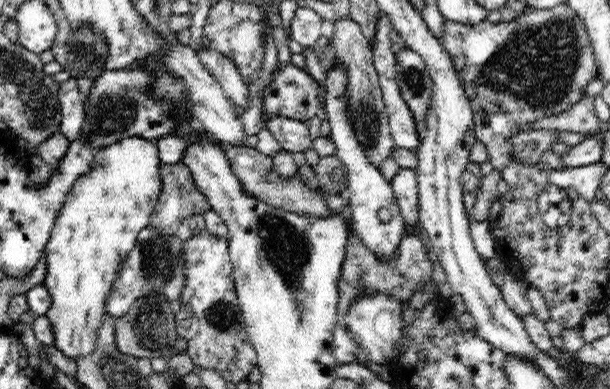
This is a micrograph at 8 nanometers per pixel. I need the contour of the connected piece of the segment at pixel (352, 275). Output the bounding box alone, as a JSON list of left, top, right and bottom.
[336,217,431,317]

